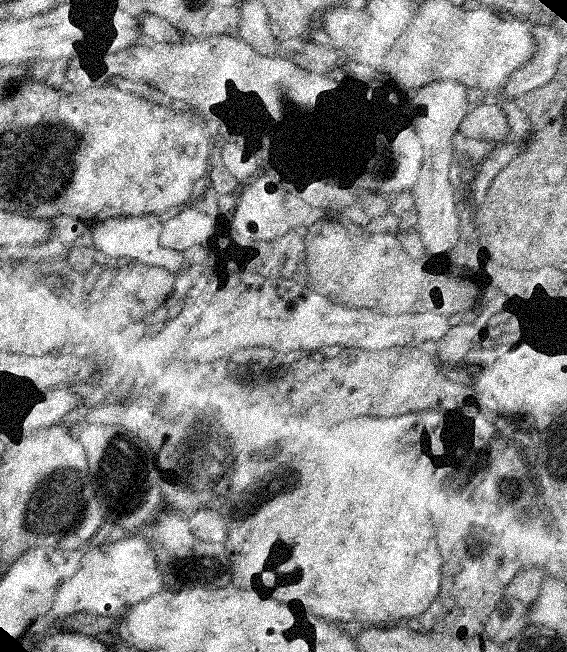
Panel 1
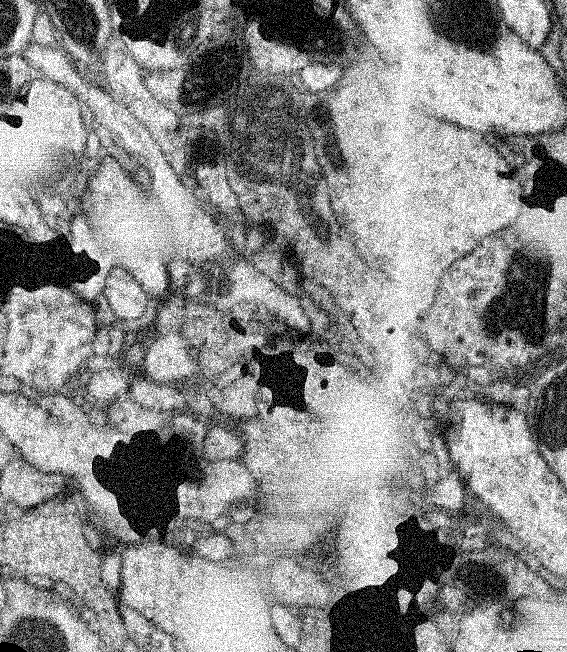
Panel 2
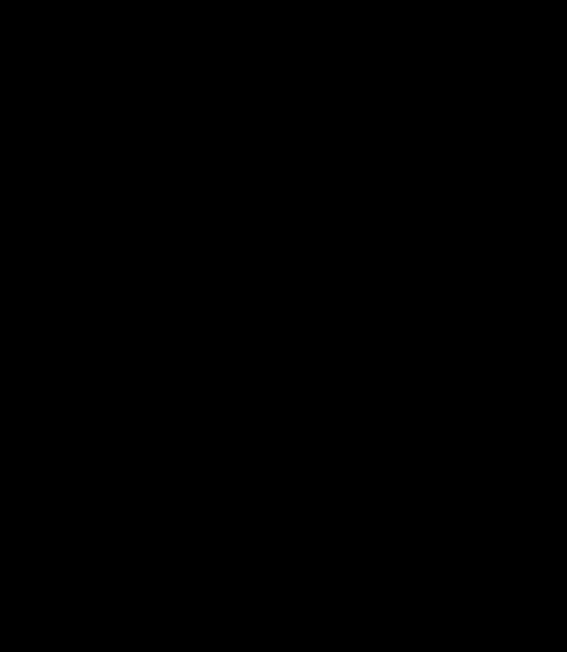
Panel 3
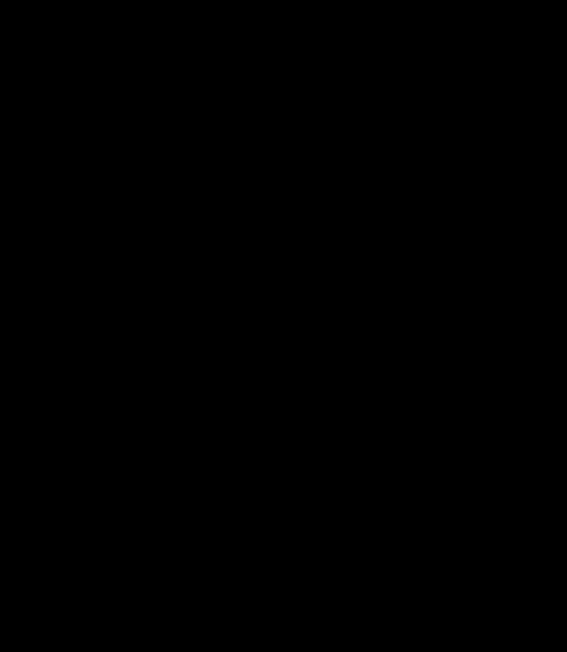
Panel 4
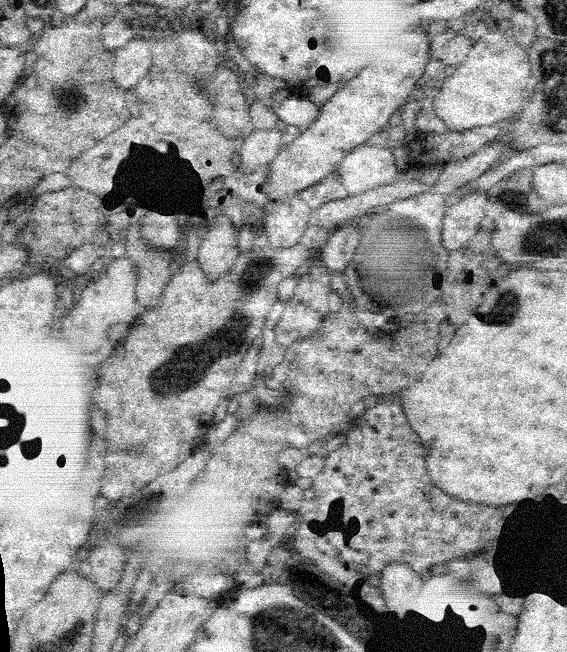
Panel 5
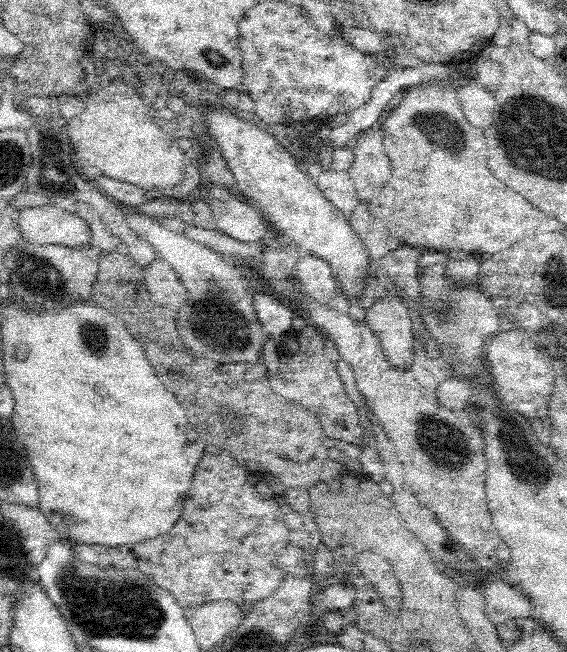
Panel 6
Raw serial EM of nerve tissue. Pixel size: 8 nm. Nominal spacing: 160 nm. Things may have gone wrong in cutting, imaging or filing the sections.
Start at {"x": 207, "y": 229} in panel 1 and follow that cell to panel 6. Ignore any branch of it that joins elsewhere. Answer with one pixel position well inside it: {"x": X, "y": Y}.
{"x": 234, "y": 218}

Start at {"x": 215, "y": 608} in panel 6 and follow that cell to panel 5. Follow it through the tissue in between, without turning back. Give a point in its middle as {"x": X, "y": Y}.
{"x": 398, "y": 585}

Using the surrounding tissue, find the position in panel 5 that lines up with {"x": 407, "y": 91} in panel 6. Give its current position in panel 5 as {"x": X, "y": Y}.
{"x": 202, "y": 41}

